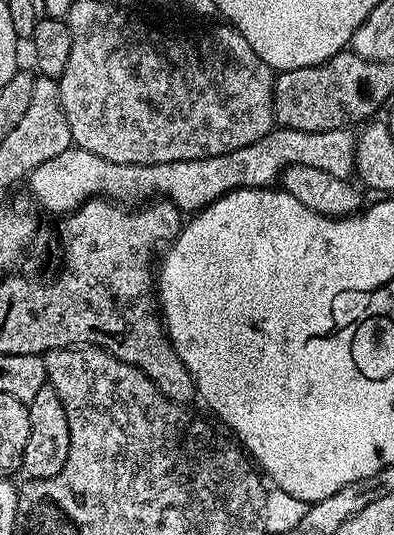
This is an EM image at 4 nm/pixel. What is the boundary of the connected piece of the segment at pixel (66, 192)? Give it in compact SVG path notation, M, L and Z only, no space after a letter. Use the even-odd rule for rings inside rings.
M350 127L329 130L328 132L306 132L292 128L272 128L265 138L253 142L253 146L241 146L241 150L233 150L229 154L217 154L213 158L186 160L185 162L161 162L160 164L114 164L109 158L100 158L98 154L89 154L84 148L70 147L61 150L61 154L49 158L49 162L41 162L37 170L27 177L26 187L31 187L31 196L47 212L66 214L80 208L86 200L102 198L113 200L124 206L146 201L148 198L166 198L172 200L179 211L194 214L200 208L208 208L214 200L227 192L238 188L270 188L282 177L283 171L290 164L313 166L317 170L325 170L325 174L333 174L333 178L348 179L355 171L356 133Z

